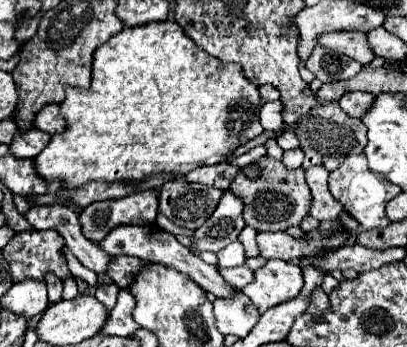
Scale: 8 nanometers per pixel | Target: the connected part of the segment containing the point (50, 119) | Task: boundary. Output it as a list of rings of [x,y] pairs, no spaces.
[[[46,104],[42,106],[42,110],[34,116],[34,122],[32,122],[36,128],[48,132],[48,134],[56,134],[56,132],[62,132],[64,130],[64,118],[58,110],[58,104]]]

